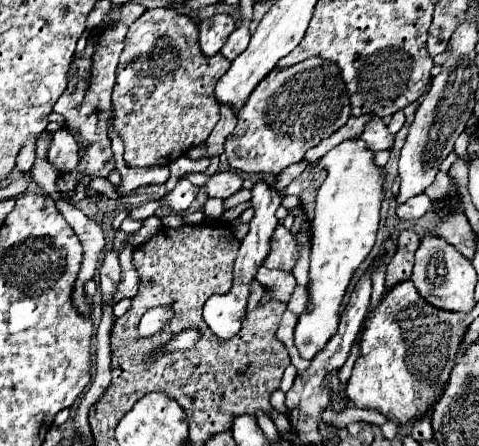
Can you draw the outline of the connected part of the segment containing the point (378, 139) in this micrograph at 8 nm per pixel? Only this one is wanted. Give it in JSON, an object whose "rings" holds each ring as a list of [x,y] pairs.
{"rings":[[[375,117],[375,119],[365,127],[361,139],[367,143],[367,147],[369,147],[371,151],[383,151],[383,149],[391,149],[391,147],[393,147],[395,135],[391,135],[391,133],[387,131],[383,119],[377,119],[377,117]]]}

